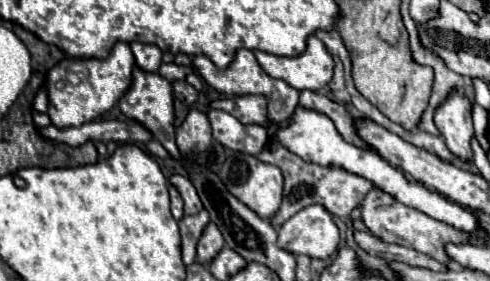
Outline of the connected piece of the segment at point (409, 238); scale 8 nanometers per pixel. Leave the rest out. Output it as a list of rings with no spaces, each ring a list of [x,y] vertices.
[[[373,188],[365,196],[365,200],[361,204],[361,220],[383,242],[409,246],[409,248],[419,250],[419,252],[423,252],[423,254],[427,254],[439,262],[445,262],[445,264],[449,262],[449,258],[443,252],[443,244],[447,244],[447,242],[469,242],[469,234],[457,232],[455,228],[451,228],[439,220],[433,220],[431,216],[427,216],[415,208],[409,208],[409,206],[397,202],[395,198],[387,196],[385,192],[379,192],[379,188]]]

